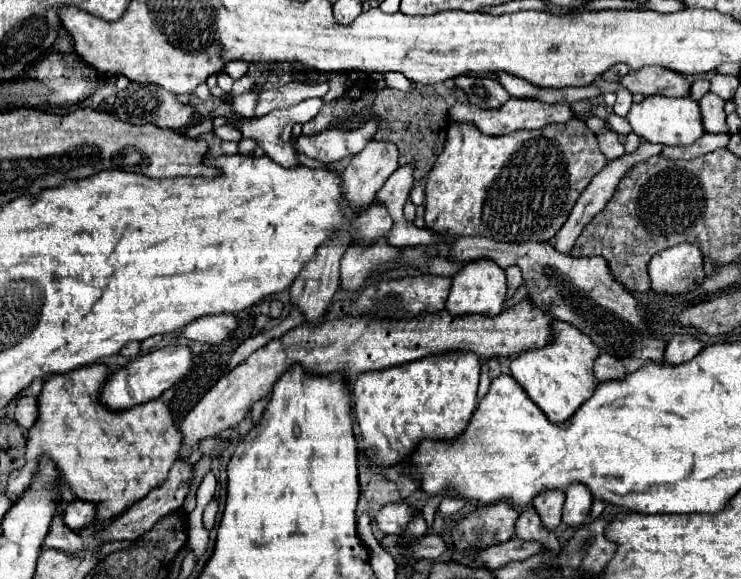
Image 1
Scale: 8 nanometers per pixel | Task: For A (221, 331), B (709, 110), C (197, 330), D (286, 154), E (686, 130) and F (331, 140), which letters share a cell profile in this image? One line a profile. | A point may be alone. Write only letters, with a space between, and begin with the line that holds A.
A C
B
D
E
F

